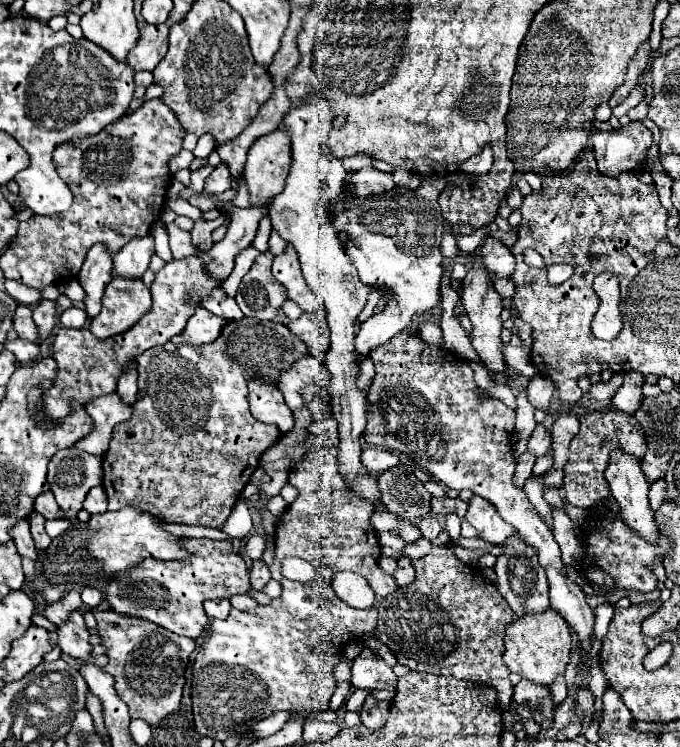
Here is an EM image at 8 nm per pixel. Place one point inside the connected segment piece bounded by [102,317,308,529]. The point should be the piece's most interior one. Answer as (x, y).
(191, 446)

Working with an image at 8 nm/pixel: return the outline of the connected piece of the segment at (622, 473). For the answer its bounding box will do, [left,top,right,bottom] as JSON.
[604,447,656,543]

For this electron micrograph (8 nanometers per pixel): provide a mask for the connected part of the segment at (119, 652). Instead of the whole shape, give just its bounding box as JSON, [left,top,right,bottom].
[94,611,194,725]

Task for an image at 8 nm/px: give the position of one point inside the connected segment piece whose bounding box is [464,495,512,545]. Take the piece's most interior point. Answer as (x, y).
(481, 515)

